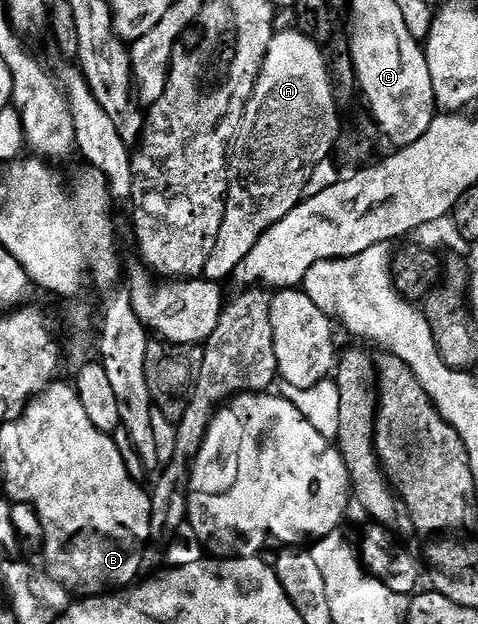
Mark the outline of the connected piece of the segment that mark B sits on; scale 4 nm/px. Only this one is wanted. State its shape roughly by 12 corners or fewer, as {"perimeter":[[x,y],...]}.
{"perimeter":[[71,384],[19,414],[16,493],[73,594],[141,576],[149,490]]}

